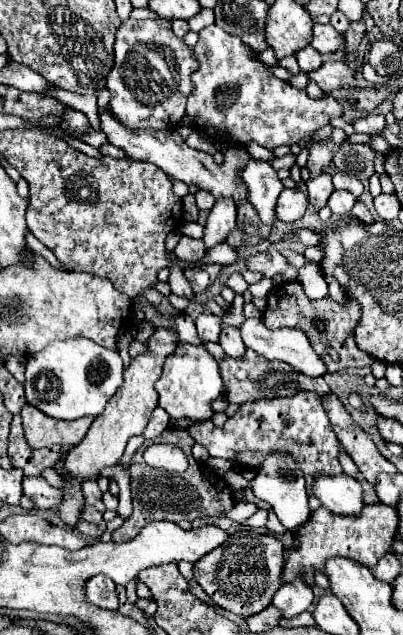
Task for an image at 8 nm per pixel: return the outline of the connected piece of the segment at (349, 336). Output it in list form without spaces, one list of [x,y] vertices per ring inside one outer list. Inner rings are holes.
[[[287,281],[287,283],[275,285],[269,291],[267,309],[265,309],[261,319],[267,325],[267,329],[299,327],[301,331],[305,331],[307,337],[309,337],[311,347],[325,361],[329,371],[335,373],[335,371],[343,371],[343,369],[349,369],[349,367],[371,366],[375,360],[355,345],[353,331],[355,331],[355,325],[359,323],[359,313],[361,313],[359,303],[355,303],[355,297],[351,297],[347,293],[345,293],[345,303],[337,303],[331,297],[319,299],[319,301],[311,301],[305,295],[305,291],[303,291],[299,281]],[[329,349],[333,349],[337,355],[331,357]]]

